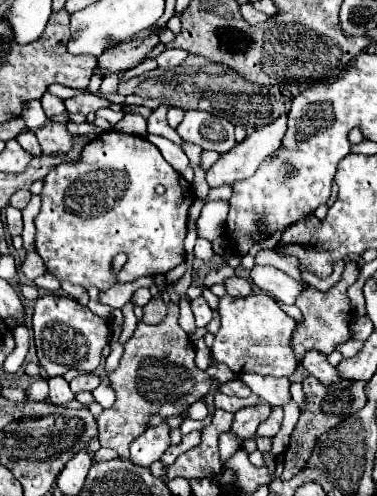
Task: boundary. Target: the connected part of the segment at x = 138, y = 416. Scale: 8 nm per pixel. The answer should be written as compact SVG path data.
M169 302L167 316L161 324L149 326L139 322L135 334L125 342L119 366L109 374L117 400L109 410L103 410L101 416L97 416L99 442L101 446L117 450L123 460L129 458L129 444L149 426L153 414L163 418L179 416L179 412L203 398L211 388L209 374L195 366L195 346L177 318L179 306Z

